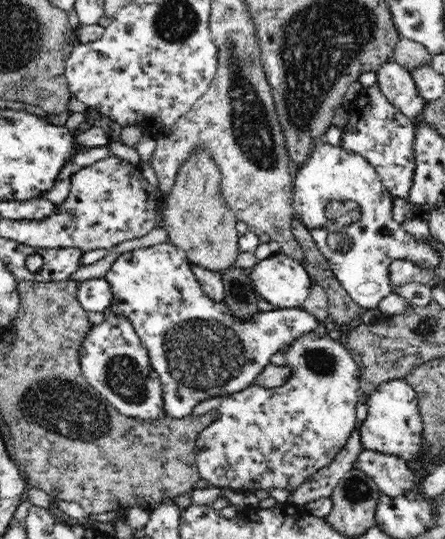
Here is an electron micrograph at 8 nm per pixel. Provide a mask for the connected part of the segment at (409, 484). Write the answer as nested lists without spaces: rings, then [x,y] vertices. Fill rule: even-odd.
[[[363,449],[354,461],[354,468],[362,470],[388,497],[406,495],[416,485],[416,473],[406,460],[392,454]]]

